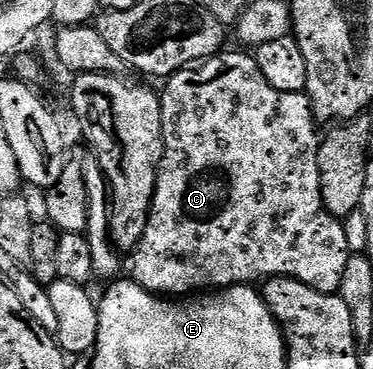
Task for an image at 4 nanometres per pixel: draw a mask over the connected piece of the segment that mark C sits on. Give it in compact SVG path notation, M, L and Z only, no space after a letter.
M221 50L208 60L202 60L199 64L175 72L174 75L167 77L165 84L168 85L160 92L164 161L160 164L160 177L156 179L156 193L152 199L150 222L146 222L146 234L142 234L142 242L130 253L131 279L143 286L147 292L192 294L197 290L233 288L236 284L255 285L274 276L289 276L292 280L302 282L319 292L339 293L342 273L346 270L350 253L343 223L337 217L331 216L322 202L318 174L318 150L322 136L319 131L316 133L318 121L312 115L312 101L304 92L274 90L274 86L270 86L270 82L262 78L262 70L258 70L255 55L247 51L244 51L245 53L228 51Z

